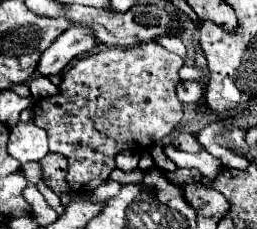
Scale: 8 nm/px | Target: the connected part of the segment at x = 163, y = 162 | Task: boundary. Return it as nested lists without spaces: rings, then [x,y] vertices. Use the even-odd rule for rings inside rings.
[[[152,146],[149,149],[149,153],[151,154],[154,163],[157,165],[158,168],[169,171],[169,172],[174,172],[177,169],[177,166],[173,161],[171,161],[164,153],[163,151],[163,146]]]

